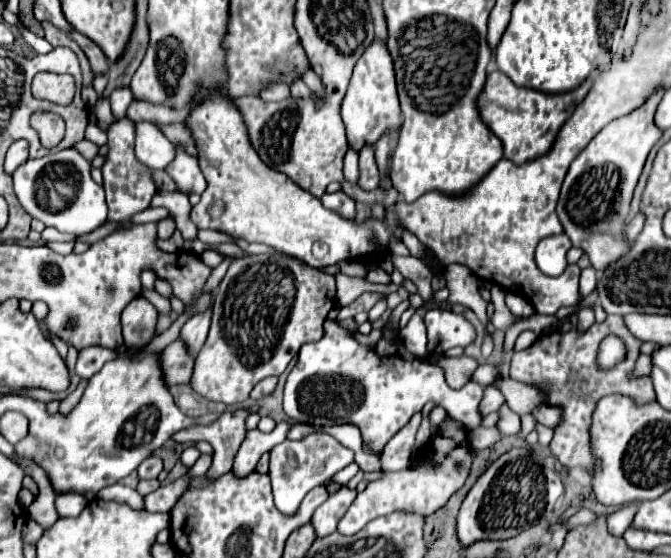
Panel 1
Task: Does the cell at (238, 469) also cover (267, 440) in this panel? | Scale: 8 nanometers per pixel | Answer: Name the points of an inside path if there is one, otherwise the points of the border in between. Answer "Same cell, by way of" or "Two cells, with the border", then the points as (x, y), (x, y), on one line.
Same cell, by way of (250, 455)

